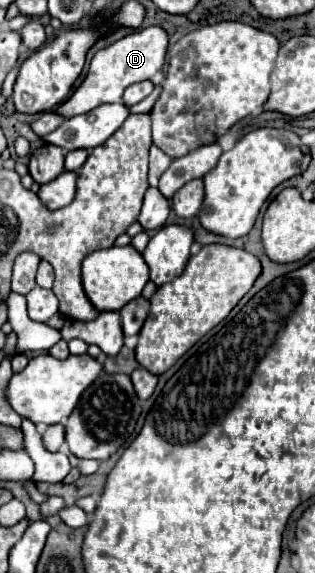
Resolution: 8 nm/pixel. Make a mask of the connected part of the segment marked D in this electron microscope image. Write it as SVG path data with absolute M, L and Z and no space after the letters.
M148 26L144 30L136 30L128 36L124 36L122 40L110 44L104 50L98 50L90 62L88 74L84 78L84 82L76 88L76 92L56 110L66 116L72 118L76 114L86 114L92 108L106 104L106 102L120 102L124 90L130 84L142 82L152 78L156 72L160 72L166 66L166 54L168 54L168 44L170 44L170 34L162 28L162 26Z

